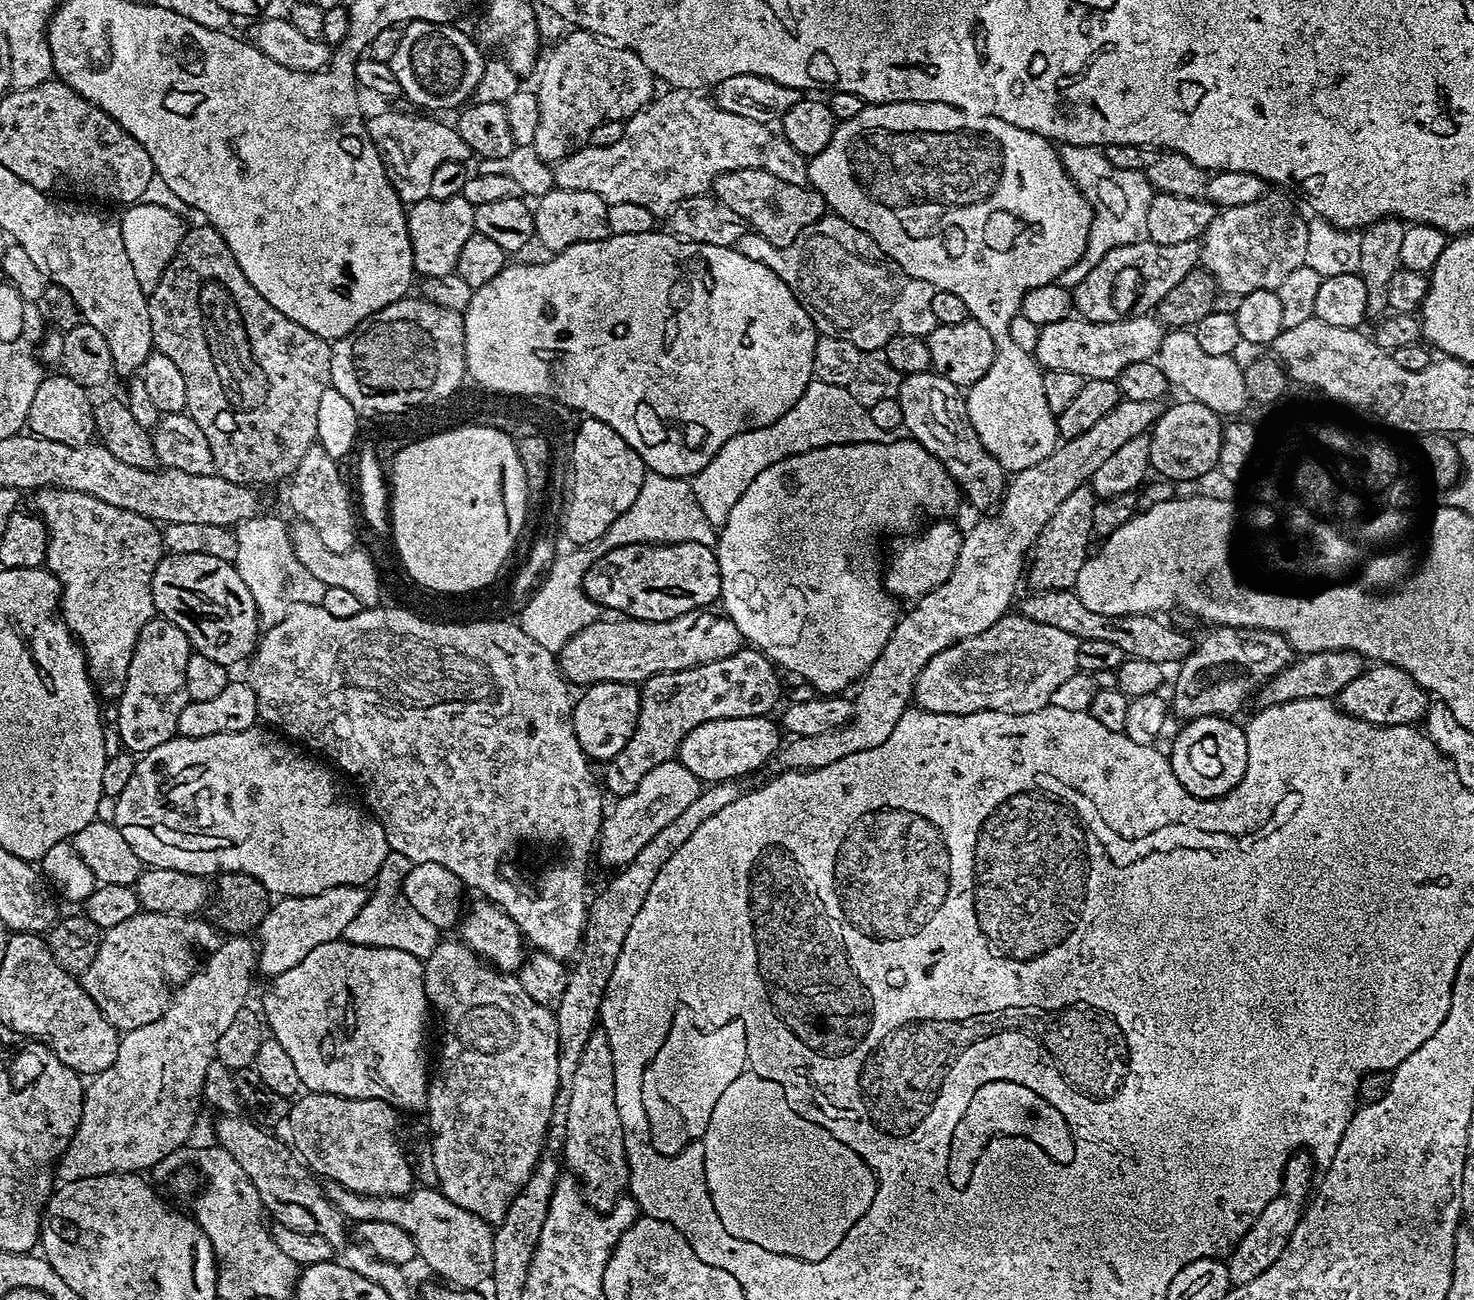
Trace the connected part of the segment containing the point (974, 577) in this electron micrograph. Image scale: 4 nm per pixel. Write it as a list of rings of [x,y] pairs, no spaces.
[[[1121,399],[1108,414],[1102,414],[1102,418],[1094,422],[1094,426],[1090,426],[1088,430],[1078,434],[1072,440],[1064,440],[1040,462],[1034,462],[1032,466],[1026,466],[1021,472],[1015,473],[1007,481],[1004,494],[995,505],[994,511],[991,514],[981,515],[984,517],[969,532],[963,533],[958,550],[958,562],[954,562],[954,570],[950,570],[950,578],[946,578],[942,586],[920,597],[909,607],[912,609],[905,616],[903,613],[897,619],[886,646],[882,646],[882,654],[874,658],[874,666],[870,666],[863,680],[859,681],[860,698],[855,699],[851,720],[840,728],[831,728],[822,734],[789,739],[789,744],[787,741],[778,753],[778,760],[784,763],[783,767],[788,770],[821,768],[828,766],[830,762],[838,762],[838,758],[846,758],[846,754],[856,754],[886,742],[886,738],[894,734],[894,726],[898,726],[898,718],[902,718],[902,714],[907,712],[913,703],[918,674],[926,666],[926,662],[930,662],[930,658],[934,658],[934,654],[938,654],[943,648],[949,648],[955,640],[968,638],[970,634],[980,634],[982,630],[990,630],[994,622],[1009,615],[1011,608],[1008,607],[1011,606],[1012,599],[1014,599],[1013,604],[1017,599],[1016,583],[1022,580],[1026,553],[1040,537],[1040,531],[1046,526],[1050,514],[1054,514],[1054,510],[1062,506],[1066,494],[1074,494],[1074,490],[1081,488],[1091,477],[1092,472],[1098,470],[1098,466],[1102,466],[1102,462],[1106,462],[1106,458],[1114,454],[1114,450],[1118,450],[1118,446],[1130,442],[1130,438],[1147,433],[1155,424],[1157,415],[1157,401]]]

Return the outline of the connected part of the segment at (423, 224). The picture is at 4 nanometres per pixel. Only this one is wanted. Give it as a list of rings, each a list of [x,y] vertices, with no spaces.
[[[462,194],[450,198],[429,195],[427,198],[417,200],[420,201],[413,208],[407,209],[406,219],[419,271],[429,272],[432,276],[447,277],[457,271],[462,248],[466,246],[466,240],[472,236],[473,232],[477,231],[477,205],[472,204]]]

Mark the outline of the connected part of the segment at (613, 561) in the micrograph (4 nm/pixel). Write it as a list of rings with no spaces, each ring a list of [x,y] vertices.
[[[691,538],[679,542],[629,542],[607,549],[600,560],[600,568],[609,586],[622,599],[637,604],[641,613],[656,618],[677,616],[715,605],[720,588],[722,592],[720,560],[708,546]]]

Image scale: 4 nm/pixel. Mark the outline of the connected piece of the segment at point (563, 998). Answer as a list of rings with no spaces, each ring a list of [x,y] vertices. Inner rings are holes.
[[[722,778],[715,781],[714,785],[707,785],[698,798],[692,802],[679,816],[666,824],[640,852],[634,860],[623,865],[620,871],[600,893],[593,899],[592,912],[590,916],[589,935],[583,940],[582,951],[579,953],[580,961],[576,968],[571,969],[568,977],[568,985],[561,996],[558,997],[559,1004],[562,1004],[564,1014],[564,1052],[572,1059],[572,1062],[579,1061],[580,1055],[589,1040],[593,1039],[595,1030],[601,1023],[600,1011],[604,1008],[604,995],[609,995],[614,966],[618,966],[618,958],[622,954],[622,946],[629,937],[630,929],[638,914],[641,912],[642,904],[646,900],[662,866],[670,860],[675,853],[714,814],[731,808],[739,796],[743,795],[744,788],[734,778]],[[584,952],[584,953],[583,953]],[[597,1023],[597,1024],[596,1024]]]

